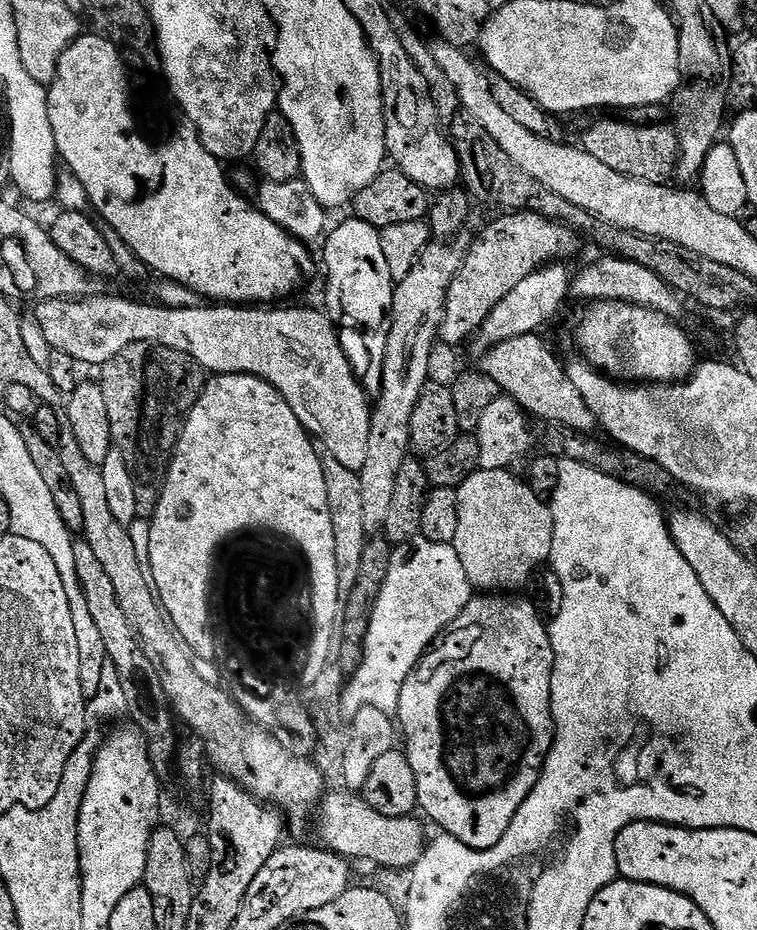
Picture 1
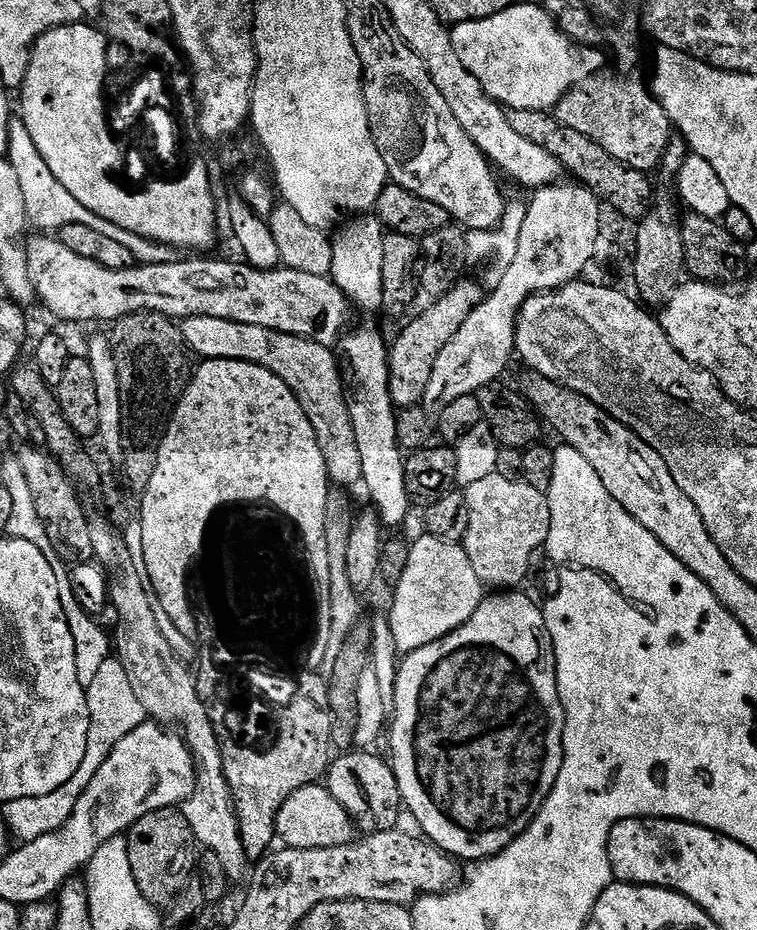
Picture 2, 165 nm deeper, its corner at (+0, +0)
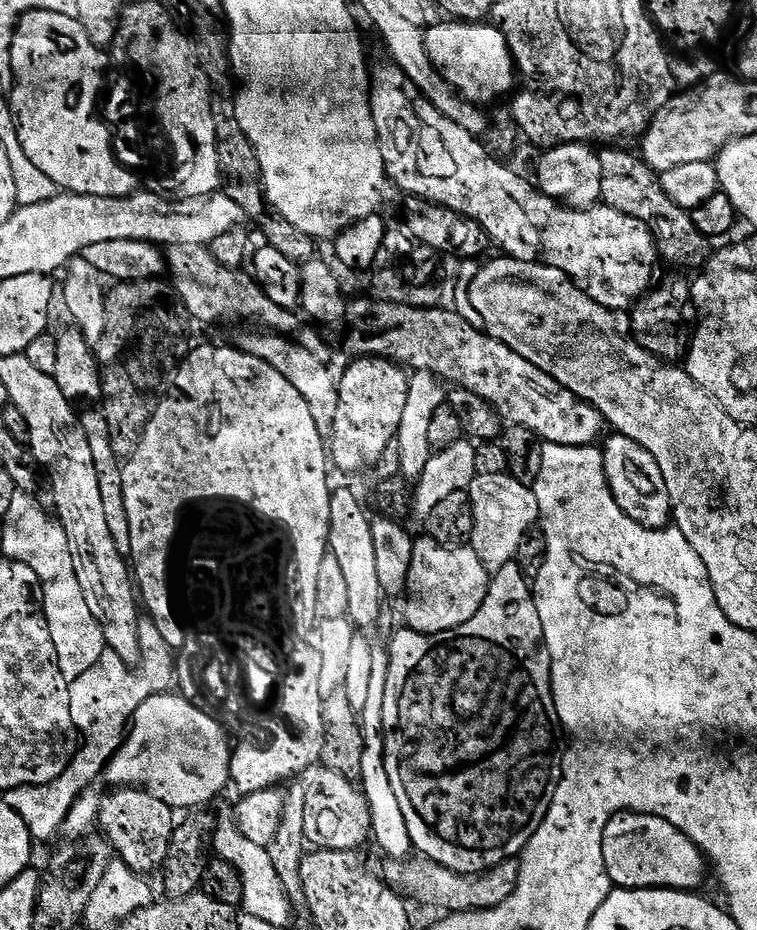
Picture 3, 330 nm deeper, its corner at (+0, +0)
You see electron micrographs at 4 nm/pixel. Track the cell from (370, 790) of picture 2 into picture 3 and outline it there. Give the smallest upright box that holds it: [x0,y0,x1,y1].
[305,766,372,852]

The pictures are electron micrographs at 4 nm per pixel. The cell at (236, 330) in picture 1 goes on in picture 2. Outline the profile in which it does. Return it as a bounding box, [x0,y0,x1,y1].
[182,316,364,490]

